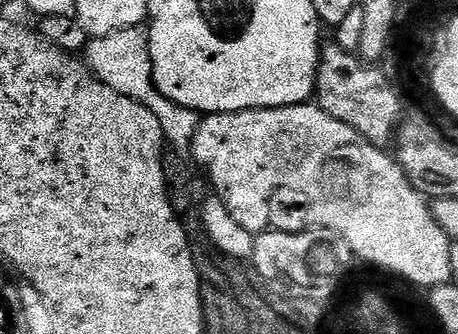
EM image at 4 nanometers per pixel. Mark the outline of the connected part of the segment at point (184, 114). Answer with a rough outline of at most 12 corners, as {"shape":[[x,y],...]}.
{"shape":[[143,26],[89,38],[88,70],[146,105],[164,142],[191,148],[201,112],[171,103],[152,76]]}

